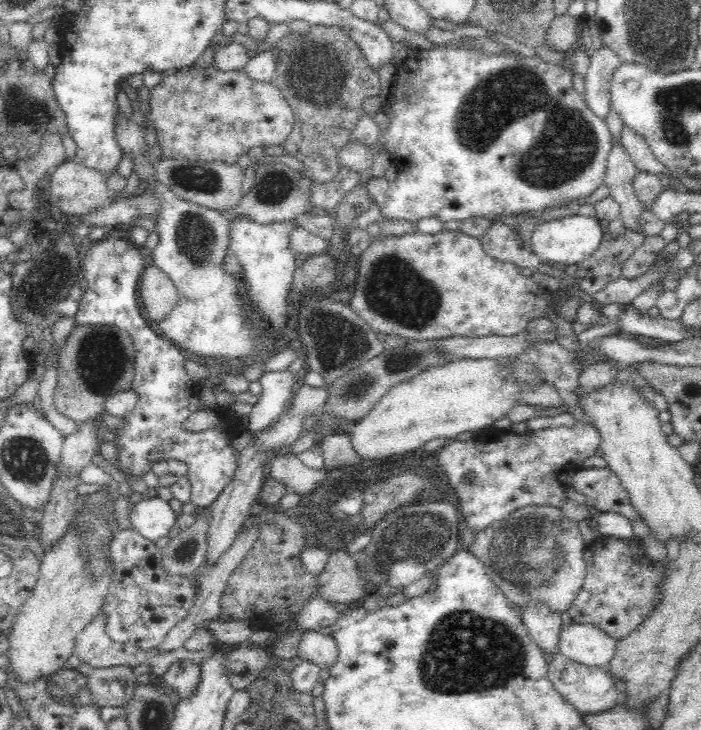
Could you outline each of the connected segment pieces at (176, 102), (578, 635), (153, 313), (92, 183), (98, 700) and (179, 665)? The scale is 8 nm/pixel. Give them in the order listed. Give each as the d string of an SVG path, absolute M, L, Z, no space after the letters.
M213 64L207 68L190 65L162 75L160 83L149 89L150 110L146 112L145 120L147 128L156 131L154 137L162 150L162 159L218 160L226 164L237 164L238 157L246 154L250 148L278 146L292 132L294 113L278 87L271 82L254 82L244 69L220 71Z
M563 624L558 652L588 667L606 668L616 650L616 638L590 624Z
M146 266L142 271L138 295L152 320L162 320L173 313L177 306L178 293L170 277L155 266Z
M66 160L50 171L50 193L45 199L64 214L84 215L106 204L109 194L104 174Z
M130 666L96 668L87 677L91 702L97 707L123 706L134 694L137 676Z
M181 660L170 664L170 668L161 678L167 686L176 689L180 698L188 698L195 693L202 677L200 677L200 666L190 660Z

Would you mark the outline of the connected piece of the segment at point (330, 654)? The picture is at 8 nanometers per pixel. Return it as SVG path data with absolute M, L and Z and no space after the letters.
M308 630L300 636L298 656L302 661L312 662L320 668L332 669L339 650L335 640L328 634Z

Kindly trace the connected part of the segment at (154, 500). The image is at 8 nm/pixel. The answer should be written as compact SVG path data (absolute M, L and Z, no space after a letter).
M147 495L134 499L129 516L132 529L152 542L168 536L178 520L176 513L172 511L172 501Z

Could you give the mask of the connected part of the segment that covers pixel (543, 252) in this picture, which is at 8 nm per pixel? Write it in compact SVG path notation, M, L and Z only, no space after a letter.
M584 215L565 216L539 223L531 234L531 250L540 255L544 263L559 262L560 264L578 264L588 258L602 240L603 228L594 217Z

